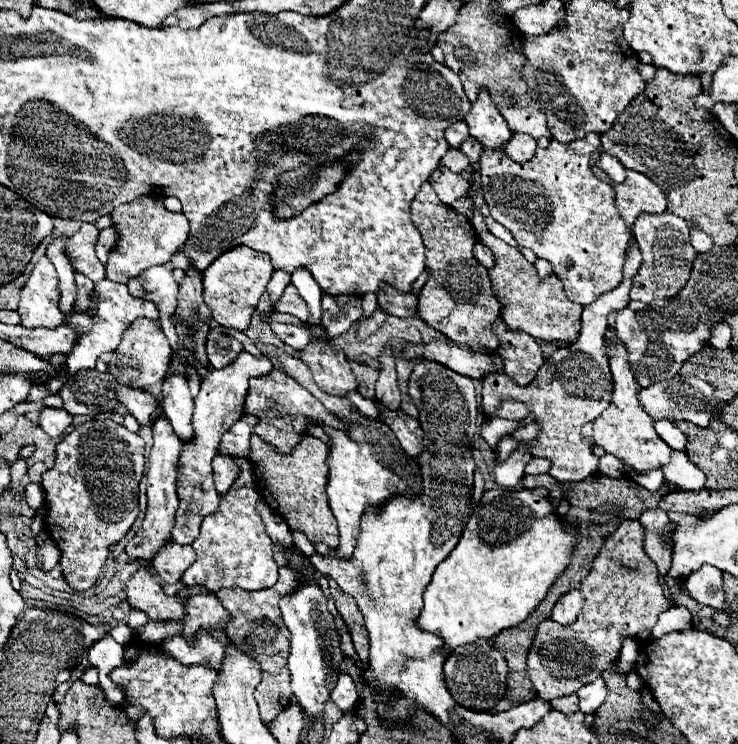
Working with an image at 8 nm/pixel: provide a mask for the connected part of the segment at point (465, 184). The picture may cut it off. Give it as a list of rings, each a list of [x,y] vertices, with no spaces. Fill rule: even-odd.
[[[443,164],[431,174],[429,182],[433,184],[433,188],[435,188],[437,196],[441,198],[441,202],[447,204],[447,206],[453,204],[455,200],[463,198],[463,192],[469,192],[469,190],[471,190],[469,180],[465,180],[465,178],[461,178],[459,174],[451,172],[451,170],[449,170],[447,166],[443,166]]]

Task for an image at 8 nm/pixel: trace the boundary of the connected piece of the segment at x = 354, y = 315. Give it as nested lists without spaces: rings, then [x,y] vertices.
[[[323,294],[323,318],[321,324],[329,338],[335,338],[351,328],[351,324],[363,318],[361,298],[355,296],[327,296]]]

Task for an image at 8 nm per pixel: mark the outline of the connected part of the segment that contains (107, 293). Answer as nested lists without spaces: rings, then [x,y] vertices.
[[[103,280],[97,282],[93,288],[99,294],[99,304],[97,304],[97,322],[93,326],[93,330],[81,338],[81,342],[75,346],[75,350],[69,354],[67,358],[67,376],[71,376],[71,372],[79,372],[79,368],[95,368],[95,362],[101,354],[105,352],[113,352],[115,348],[119,348],[121,340],[123,340],[123,332],[127,332],[127,328],[131,328],[131,324],[137,318],[149,318],[149,320],[159,320],[159,310],[155,308],[155,304],[151,304],[149,300],[139,300],[135,296],[131,296],[129,288],[125,284],[117,284],[111,280]]]

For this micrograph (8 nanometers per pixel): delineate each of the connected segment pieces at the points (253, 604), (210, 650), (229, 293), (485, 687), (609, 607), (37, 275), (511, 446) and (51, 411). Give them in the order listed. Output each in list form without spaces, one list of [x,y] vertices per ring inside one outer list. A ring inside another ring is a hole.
[[[221,588],[215,594],[219,596],[219,602],[223,604],[223,608],[227,608],[231,616],[225,628],[227,640],[233,642],[235,648],[247,652],[247,656],[251,656],[261,664],[263,680],[255,688],[255,700],[259,704],[263,724],[269,724],[291,702],[291,686],[289,686],[289,670],[287,670],[291,634],[283,624],[281,610],[277,604],[281,594],[275,588],[255,590],[255,592],[247,592],[243,588]]]
[[[202,629],[190,641],[180,635],[165,638],[161,642],[161,650],[173,654],[183,664],[193,664],[193,662],[207,660],[217,670],[219,670],[221,660],[223,660],[223,646]]]
[[[235,246],[223,256],[215,258],[205,270],[203,270],[203,298],[205,304],[211,308],[213,318],[227,328],[237,328],[237,330],[247,330],[253,310],[265,292],[267,280],[271,278],[273,268],[271,260],[263,252],[255,252],[253,248],[247,246]],[[259,280],[259,282],[253,282]]]
[[[477,640],[475,644],[467,644],[457,648],[451,656],[447,656],[445,666],[445,684],[457,704],[473,710],[491,710],[505,696],[505,678],[507,678],[507,662],[505,658],[489,644],[489,640]]]
[[[623,520],[619,528],[603,542],[603,548],[599,550],[599,556],[593,560],[593,568],[579,586],[585,596],[585,606],[571,626],[559,626],[555,620],[543,620],[537,626],[533,646],[529,650],[527,658],[527,672],[529,678],[543,700],[553,700],[559,696],[567,696],[577,692],[581,686],[597,680],[603,670],[607,670],[619,656],[619,648],[623,646],[625,638],[637,638],[639,632],[645,628],[653,628],[657,624],[657,618],[663,610],[667,610],[667,598],[663,594],[663,586],[659,582],[657,566],[645,552],[645,528],[639,520]]]
[[[43,254],[35,264],[31,276],[19,292],[21,324],[25,328],[57,328],[65,322],[59,308],[59,280],[55,266]]]
[[[505,434],[501,436],[501,440],[497,442],[497,448],[495,448],[495,454],[497,454],[497,462],[499,460],[505,460],[515,448],[519,448],[519,444],[515,444],[515,438],[511,434]]]
[[[43,408],[39,416],[39,426],[53,438],[61,436],[71,424],[71,414],[65,408]]]

